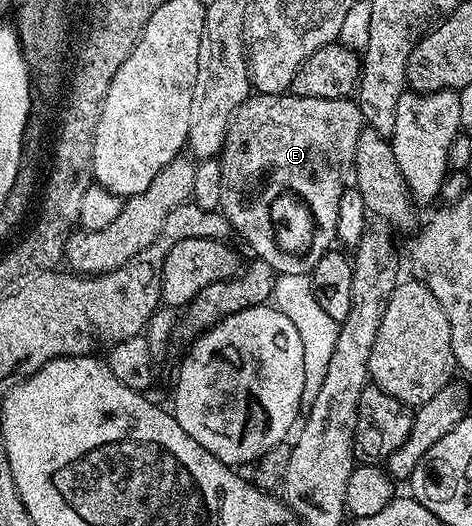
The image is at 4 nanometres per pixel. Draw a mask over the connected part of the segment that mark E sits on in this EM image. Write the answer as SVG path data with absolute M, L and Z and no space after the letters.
M252 94L234 111L220 153L220 211L231 229L239 232L243 242L254 251L253 255L268 262L277 275L309 275L314 267L313 255L320 257L335 247L340 198L347 187L357 139L363 129L362 111L350 98L329 100L293 94Z

